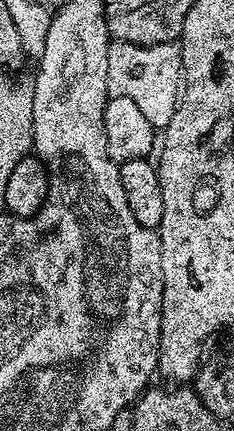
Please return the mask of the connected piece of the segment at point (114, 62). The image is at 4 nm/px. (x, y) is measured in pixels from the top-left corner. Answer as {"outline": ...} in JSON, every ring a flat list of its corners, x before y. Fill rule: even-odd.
{"outline":[[114,40,108,50,107,86,113,95,132,98,155,130,166,129,178,108,180,89,183,87,181,43,129,44]]}

